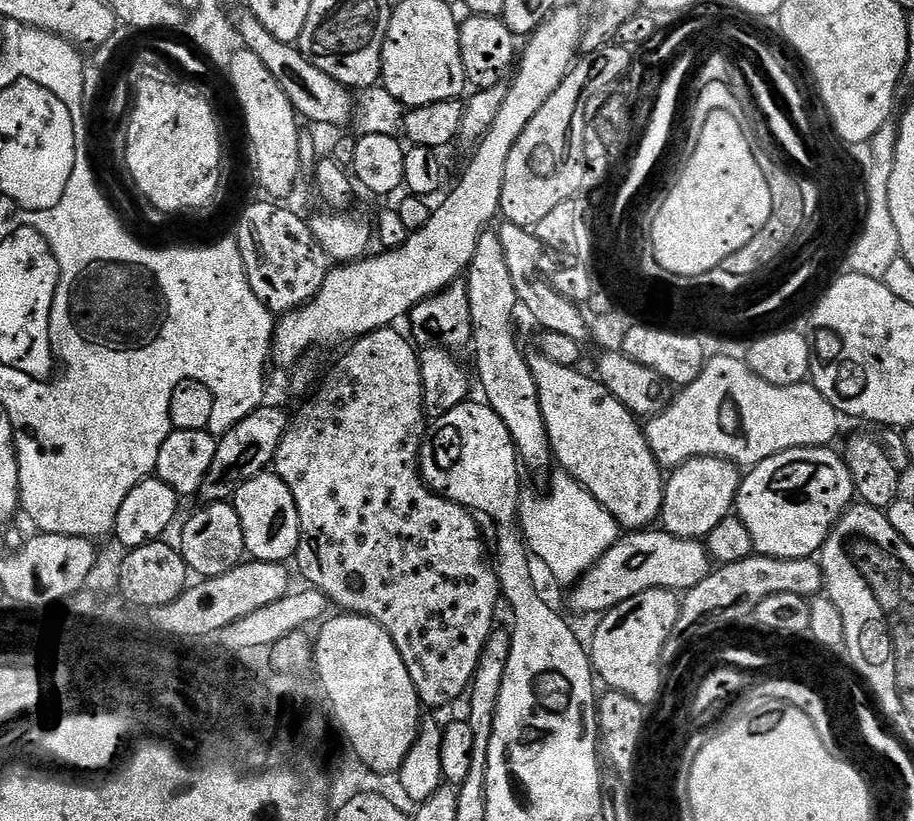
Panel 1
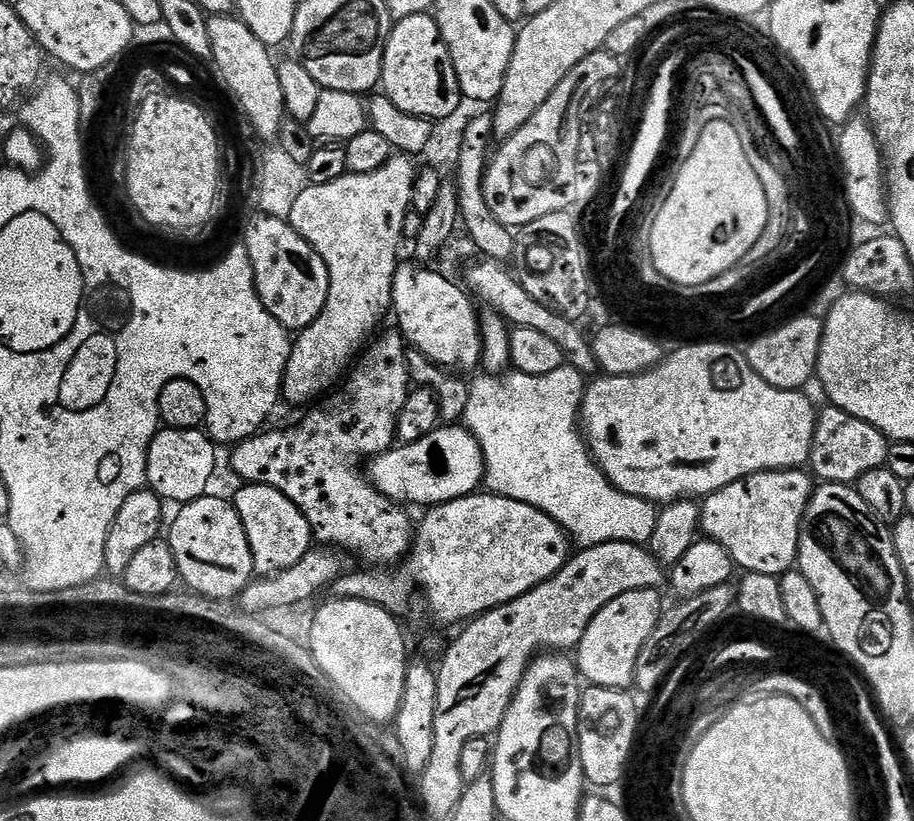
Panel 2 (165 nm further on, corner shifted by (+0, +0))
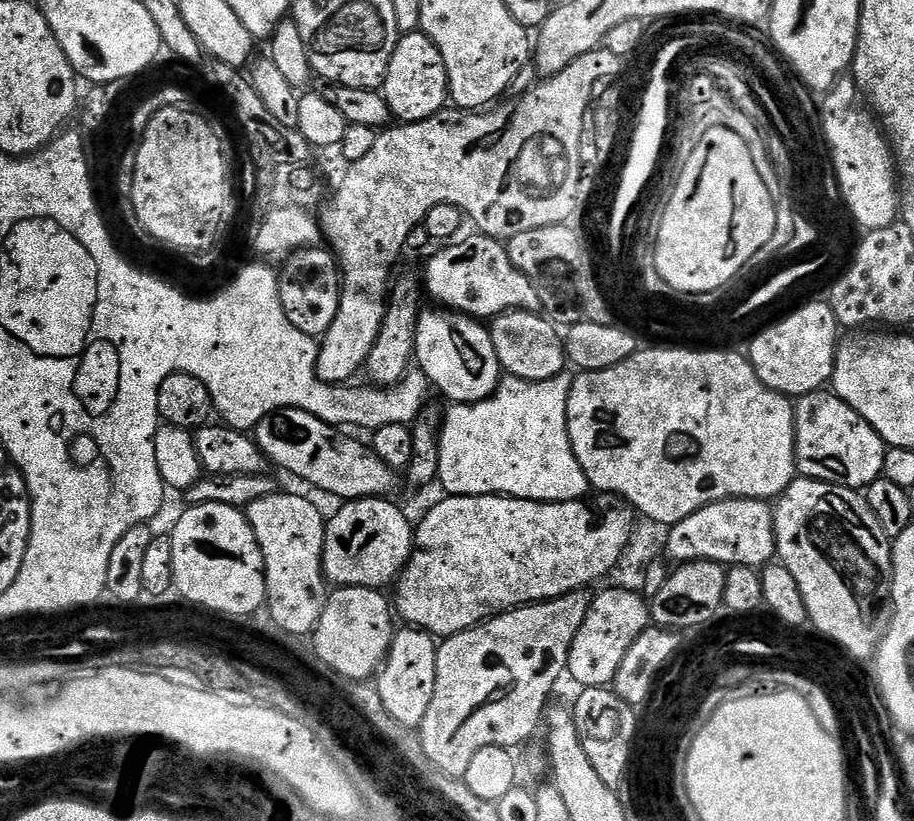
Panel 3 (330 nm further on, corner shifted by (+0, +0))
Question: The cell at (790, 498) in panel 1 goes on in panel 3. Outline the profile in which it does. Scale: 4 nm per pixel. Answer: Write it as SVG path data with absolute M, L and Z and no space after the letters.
M719 500L710 506L702 506L690 518L671 525L666 556L669 561L676 560L677 565L689 564L695 560L709 560L725 566L746 566L757 570L773 563L776 556L776 531L774 530L774 508L766 500Z

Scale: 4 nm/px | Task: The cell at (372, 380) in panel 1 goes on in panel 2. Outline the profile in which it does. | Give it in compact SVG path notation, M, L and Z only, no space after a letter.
M399 331L383 332L365 347L343 383L315 406L309 407L305 411L309 412L293 428L280 428L277 432L261 431L231 449L232 468L244 484L269 484L274 490L286 494L286 498L302 510L306 522L312 527L313 537L321 545L336 550L345 548L361 556L368 566L399 565L407 557L414 539L414 520L412 524L411 518L404 513L405 509L383 496L372 485L365 469L360 469L360 460L381 456L393 447L396 419L398 414L402 414L402 406L410 391L406 341Z

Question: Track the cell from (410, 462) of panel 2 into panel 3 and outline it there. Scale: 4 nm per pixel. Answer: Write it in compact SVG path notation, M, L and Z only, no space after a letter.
M277 408L262 422L258 422L254 429L254 439L260 451L269 461L272 460L280 468L285 468L292 476L313 484L320 492L329 492L337 496L340 502L358 500L364 497L387 497L391 488L396 484L397 473L388 467L388 463L375 452L369 450L360 440L352 436L343 436L345 433L331 424L322 422L314 414L306 414L306 410L297 408Z

